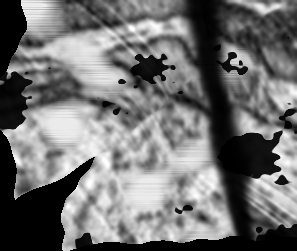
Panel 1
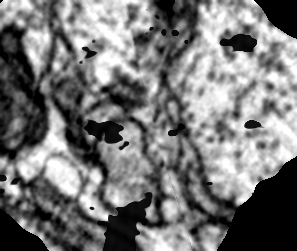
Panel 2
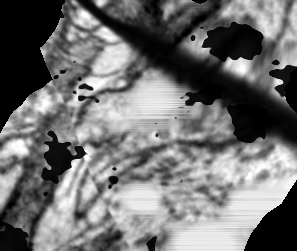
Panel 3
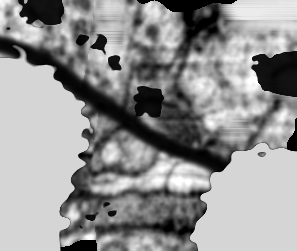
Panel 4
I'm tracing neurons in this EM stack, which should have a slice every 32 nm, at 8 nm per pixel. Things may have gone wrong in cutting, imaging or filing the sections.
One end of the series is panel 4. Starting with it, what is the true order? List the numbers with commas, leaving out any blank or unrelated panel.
4, 1, 3, 2

